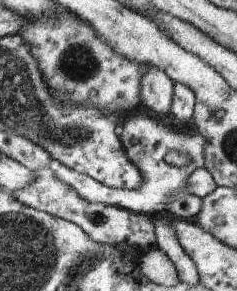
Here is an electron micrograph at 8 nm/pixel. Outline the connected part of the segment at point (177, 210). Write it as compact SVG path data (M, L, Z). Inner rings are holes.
M139 114L130 117L125 123L121 123L119 133L123 145L128 151L128 156L134 160L143 174L143 184L138 188L117 189L106 186L90 175L64 166L56 159L51 162L52 170L66 184L77 190L82 198L90 202L119 206L154 218L166 214L164 211L168 211L168 215L178 218L196 218L201 213L203 197L191 193L187 189L187 184L190 175L205 166L205 154L209 143L199 128L193 122L184 125L171 117L152 118L152 116ZM172 150L188 154L193 162L185 167L171 165L167 161L167 156L168 152Z

